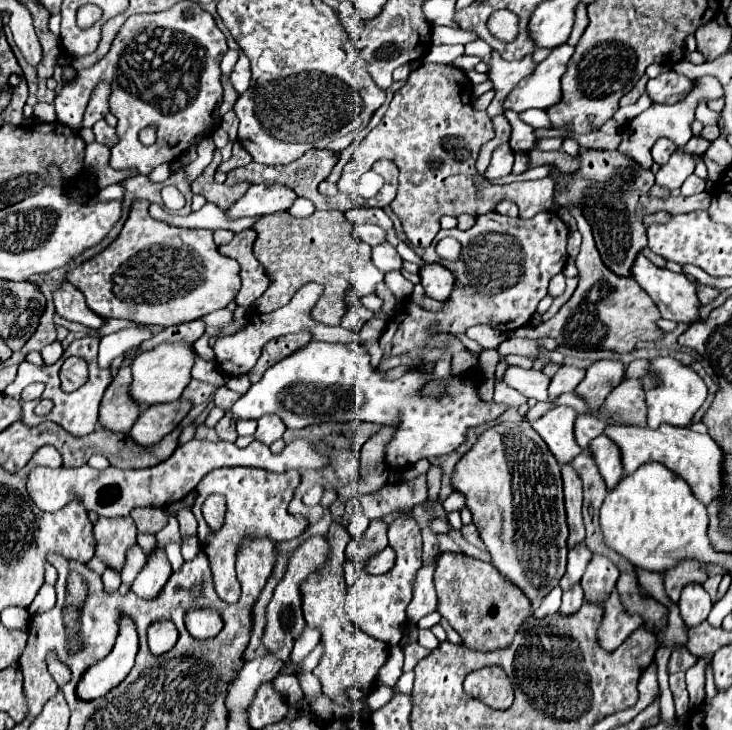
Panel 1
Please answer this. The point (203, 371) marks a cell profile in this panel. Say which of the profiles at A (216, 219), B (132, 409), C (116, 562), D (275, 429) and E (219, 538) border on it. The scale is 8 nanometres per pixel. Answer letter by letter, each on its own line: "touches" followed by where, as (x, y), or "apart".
A: apart
B: apart
C: apart
D: apart
E: apart

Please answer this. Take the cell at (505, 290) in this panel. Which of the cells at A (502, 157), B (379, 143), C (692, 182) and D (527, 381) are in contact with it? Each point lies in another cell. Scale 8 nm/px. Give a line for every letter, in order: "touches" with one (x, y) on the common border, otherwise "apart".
A: apart
B: touches (537, 213)
C: apart
D: apart

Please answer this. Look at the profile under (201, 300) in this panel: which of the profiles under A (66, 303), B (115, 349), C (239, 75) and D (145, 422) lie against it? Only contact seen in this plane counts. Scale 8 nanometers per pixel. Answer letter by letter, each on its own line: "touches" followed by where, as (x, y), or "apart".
A: touches (84, 299)
B: touches (148, 325)
C: apart
D: apart

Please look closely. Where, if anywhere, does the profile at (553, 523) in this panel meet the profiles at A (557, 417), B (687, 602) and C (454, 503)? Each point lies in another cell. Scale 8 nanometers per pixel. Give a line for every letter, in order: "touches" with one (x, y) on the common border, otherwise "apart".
A: touches (545, 443)
B: apart
C: touches (461, 494)

